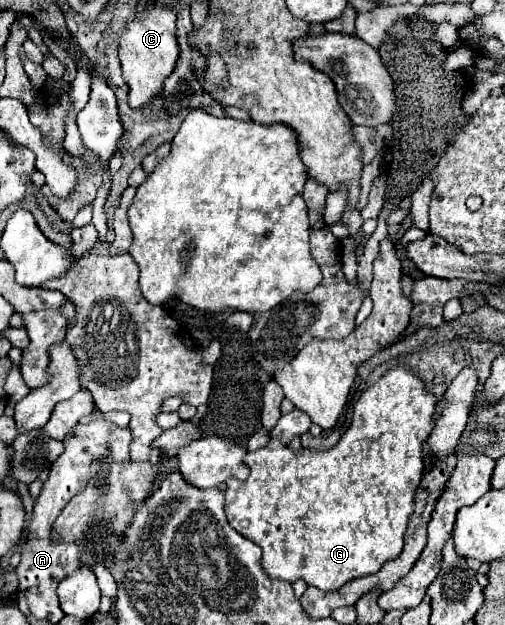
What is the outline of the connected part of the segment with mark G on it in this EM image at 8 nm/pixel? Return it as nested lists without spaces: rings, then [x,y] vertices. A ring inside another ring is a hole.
[[[394,366],[390,368],[374,386],[370,386],[368,390],[364,390],[358,398],[358,402],[354,404],[354,414],[352,414],[352,424],[350,428],[344,432],[344,436],[328,450],[308,450],[302,448],[300,452],[294,452],[290,446],[284,446],[280,440],[270,438],[270,442],[254,452],[248,452],[244,458],[244,464],[250,468],[250,476],[248,480],[240,481],[236,478],[228,478],[226,480],[225,494],[225,514],[228,516],[228,522],[234,526],[236,532],[240,532],[242,536],[246,536],[248,540],[252,540],[254,544],[258,544],[262,548],[262,566],[264,570],[278,580],[286,580],[286,582],[296,582],[298,578],[306,580],[312,586],[318,586],[320,590],[338,590],[340,586],[344,586],[348,580],[352,578],[362,578],[368,574],[376,574],[388,560],[394,560],[400,556],[402,550],[402,538],[406,532],[406,524],[408,518],[412,514],[412,506],[414,506],[414,492],[416,486],[422,478],[424,472],[424,458],[422,458],[422,446],[428,440],[428,434],[432,432],[432,426],[436,422],[436,414],[438,414],[438,400],[436,396],[428,390],[426,382],[422,378],[418,378],[412,368],[408,366]]]

